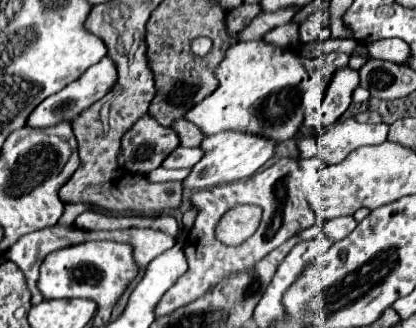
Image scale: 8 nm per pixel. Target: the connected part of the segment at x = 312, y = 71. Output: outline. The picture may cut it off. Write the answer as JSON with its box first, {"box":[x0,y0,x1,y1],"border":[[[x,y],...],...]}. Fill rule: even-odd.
{"box":[186,40,350,142],"border":[[[248,40],[232,46],[216,68],[216,78],[220,86],[200,104],[196,104],[186,120],[196,122],[196,126],[206,134],[218,134],[224,130],[244,130],[272,140],[284,142],[292,138],[304,120],[304,112],[322,100],[330,76],[340,68],[348,66],[350,56],[344,52],[330,52],[318,58],[302,58],[294,50],[268,44],[266,40]]]}

